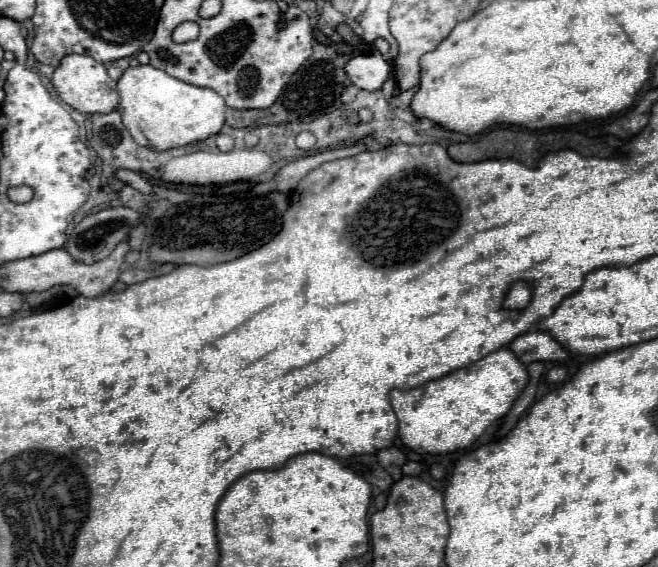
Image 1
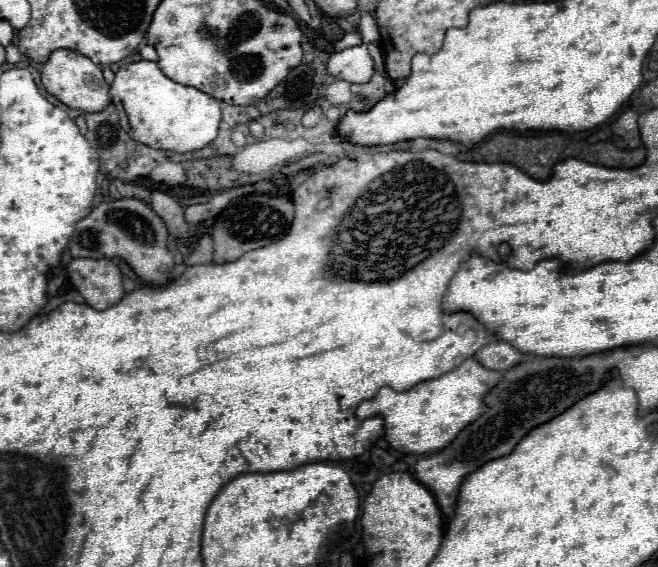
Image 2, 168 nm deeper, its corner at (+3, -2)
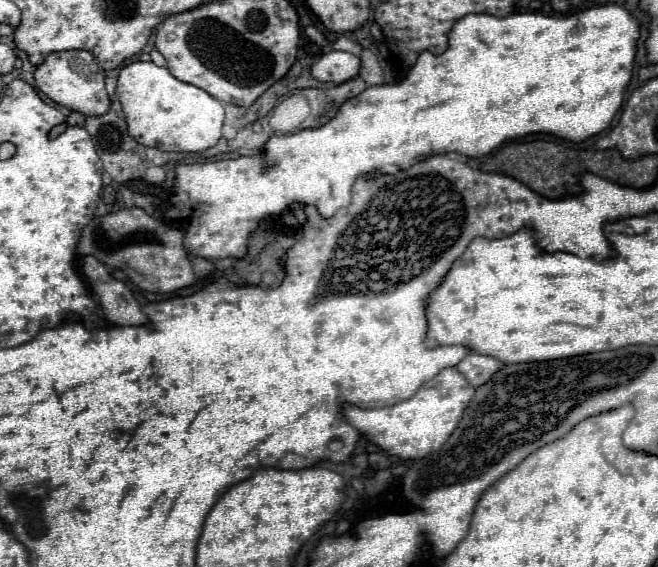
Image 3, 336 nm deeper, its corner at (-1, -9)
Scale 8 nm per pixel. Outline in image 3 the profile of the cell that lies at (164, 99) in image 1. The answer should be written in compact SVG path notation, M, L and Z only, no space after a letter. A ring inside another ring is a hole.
M152 61L124 65L117 78L116 93L130 137L146 147L194 153L214 147L222 137L224 105L206 91L174 79L166 67L156 67Z

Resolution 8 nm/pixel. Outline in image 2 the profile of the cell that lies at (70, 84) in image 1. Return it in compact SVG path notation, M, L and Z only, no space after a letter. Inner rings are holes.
M54 50L50 54L48 62L42 66L42 86L62 104L82 112L100 112L110 104L110 88L102 78L100 66L74 50Z

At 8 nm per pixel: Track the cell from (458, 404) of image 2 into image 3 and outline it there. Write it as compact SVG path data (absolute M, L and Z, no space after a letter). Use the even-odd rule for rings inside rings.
M450 367L442 369L432 381L422 385L418 393L406 401L382 409L358 409L346 405L344 415L358 431L362 431L374 445L382 447L388 455L396 455L400 459L422 459L428 453L440 449L444 441L448 441L474 393L476 387L468 385L466 377L456 367Z

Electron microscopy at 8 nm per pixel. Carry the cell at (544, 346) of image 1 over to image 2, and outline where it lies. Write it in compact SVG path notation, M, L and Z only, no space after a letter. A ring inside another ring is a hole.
M492 340L488 342L486 346L482 346L474 358L488 370L498 370L498 372L506 372L510 370L512 366L516 366L516 362L520 362L522 354L506 344L506 342L498 342L498 340Z

